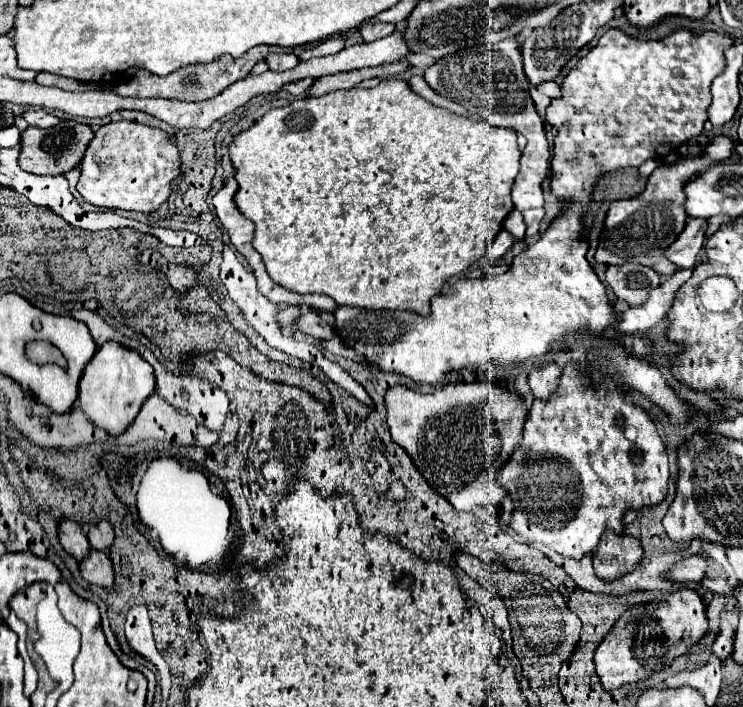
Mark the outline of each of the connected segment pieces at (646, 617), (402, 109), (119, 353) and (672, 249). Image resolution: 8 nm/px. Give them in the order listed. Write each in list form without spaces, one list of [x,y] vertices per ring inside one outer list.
[[[681,588],[665,594],[657,602],[631,606],[609,630],[605,640],[595,650],[595,672],[603,690],[615,690],[623,684],[639,682],[653,672],[665,670],[679,656],[685,656],[693,644],[707,634],[705,606],[697,592]]]
[[[381,80],[379,86],[375,88],[351,88],[351,90],[337,90],[337,92],[329,92],[325,96],[313,96],[313,98],[301,98],[301,100],[295,100],[291,102],[289,106],[285,108],[273,108],[269,110],[259,122],[255,122],[249,130],[241,132],[229,146],[229,154],[231,154],[231,162],[233,162],[233,168],[235,168],[235,180],[239,182],[239,192],[235,196],[235,202],[237,202],[237,208],[239,212],[243,212],[245,218],[249,218],[251,222],[255,222],[255,240],[253,240],[253,248],[261,254],[263,262],[265,262],[265,268],[269,272],[269,276],[281,284],[283,288],[287,290],[293,290],[297,294],[325,294],[329,298],[333,298],[339,306],[357,306],[357,308],[371,308],[371,310],[413,310],[413,312],[419,312],[421,316],[429,316],[431,308],[429,308],[429,300],[431,296],[435,296],[437,292],[441,292],[443,284],[449,282],[449,278],[465,272],[471,264],[475,264],[479,258],[485,256],[485,248],[487,248],[487,240],[491,240],[499,230],[501,230],[501,224],[505,220],[505,216],[513,210],[513,202],[511,202],[511,188],[513,188],[513,182],[515,182],[515,176],[519,174],[519,158],[521,158],[521,150],[517,146],[517,134],[513,130],[503,130],[503,128],[493,128],[489,126],[487,122],[475,122],[467,116],[459,116],[459,114],[453,114],[445,108],[437,108],[433,106],[431,102],[427,102],[425,98],[421,98],[419,94],[415,94],[409,84],[405,80]]]
[[[109,340],[95,352],[91,362],[85,366],[85,372],[79,382],[79,404],[89,416],[89,420],[93,420],[93,424],[113,436],[119,436],[135,420],[141,404],[153,394],[153,390],[153,368],[141,356],[137,356],[135,350]]]
[[[687,220],[677,240],[665,248],[663,254],[667,256],[667,260],[673,262],[677,268],[693,268],[703,248],[705,230],[707,230],[707,220]]]

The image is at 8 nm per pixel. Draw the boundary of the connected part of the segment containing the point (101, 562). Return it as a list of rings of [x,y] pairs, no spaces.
[[[91,548],[89,554],[79,562],[79,570],[81,570],[83,580],[87,580],[89,584],[97,584],[103,588],[113,586],[115,572],[113,572],[113,564],[105,552]]]

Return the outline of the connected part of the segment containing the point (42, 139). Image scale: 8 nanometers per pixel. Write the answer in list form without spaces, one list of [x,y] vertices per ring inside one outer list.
[[[63,120],[53,128],[37,128],[29,126],[25,132],[21,132],[21,154],[19,154],[19,166],[25,172],[39,174],[39,176],[59,176],[69,170],[73,170],[89,146],[89,140],[93,138],[93,132],[87,124],[79,124],[73,120]]]

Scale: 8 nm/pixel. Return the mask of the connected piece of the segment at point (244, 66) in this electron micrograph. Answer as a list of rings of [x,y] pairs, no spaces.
[[[305,44],[305,46],[297,46],[297,48],[251,48],[249,52],[245,52],[245,56],[241,58],[233,58],[233,56],[219,56],[217,60],[209,62],[209,64],[193,64],[193,66],[185,66],[179,68],[177,72],[171,72],[169,76],[153,76],[151,72],[145,70],[137,70],[135,76],[131,78],[131,82],[127,84],[119,84],[113,86],[111,90],[119,96],[135,96],[135,98],[171,98],[171,100],[207,100],[211,96],[217,96],[217,92],[223,92],[229,84],[233,84],[233,80],[239,80],[241,76],[249,76],[251,68],[265,60],[269,54],[277,54],[277,52],[287,52],[287,54],[299,54],[301,50],[309,48],[313,44]]]

